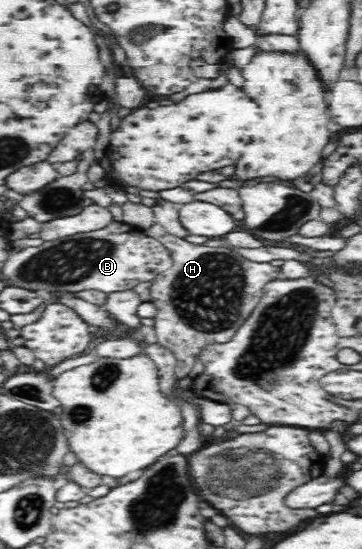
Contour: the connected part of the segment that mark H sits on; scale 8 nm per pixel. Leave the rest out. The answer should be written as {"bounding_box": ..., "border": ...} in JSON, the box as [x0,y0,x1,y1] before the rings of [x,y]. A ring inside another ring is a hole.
{"bounding_box":[145,224,281,379],"border":[[[157,224],[145,233],[162,243],[172,260],[170,268],[154,277],[150,285],[150,302],[156,308],[156,343],[175,357],[178,362],[175,378],[182,379],[191,372],[194,359],[205,345],[230,341],[238,325],[242,325],[242,319],[246,319],[261,301],[265,286],[281,278],[281,267],[248,261],[232,249],[194,245],[168,235]],[[230,277],[232,283],[226,283]]]}

